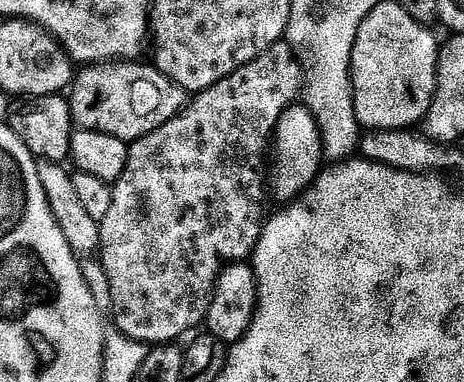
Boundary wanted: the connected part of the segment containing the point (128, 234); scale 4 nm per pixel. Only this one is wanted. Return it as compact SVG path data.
M288 42L269 45L269 49L259 58L247 62L241 68L237 68L227 78L215 82L207 90L196 93L186 103L181 115L171 118L159 130L147 134L143 138L132 141L129 144L129 161L127 170L112 185L113 197L111 198L111 211L107 218L100 220L101 247L99 259L103 270L107 274L107 282L111 282L111 302L113 307L111 315L115 323L116 331L122 332L127 338L138 340L140 344L160 346L180 341L184 332L197 328L206 323L209 307L213 301L213 291L217 289L217 280L220 279L227 262L245 262L252 257L257 243L261 237L262 227L267 219L267 212L261 209L261 203L267 196L267 180L261 175L267 172L267 156L265 151L270 151L271 141L277 131L279 118L289 109L292 104L298 103L303 92L303 77L301 64L297 61L297 55L293 53L293 47Z

